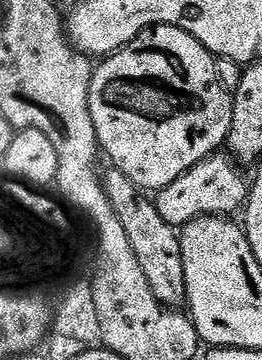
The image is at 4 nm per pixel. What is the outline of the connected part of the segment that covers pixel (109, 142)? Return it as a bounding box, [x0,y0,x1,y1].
[89,24,232,194]

